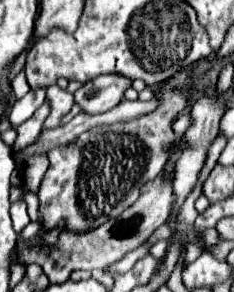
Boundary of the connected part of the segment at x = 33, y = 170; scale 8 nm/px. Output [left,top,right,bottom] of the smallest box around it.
[24,156,48,194]

